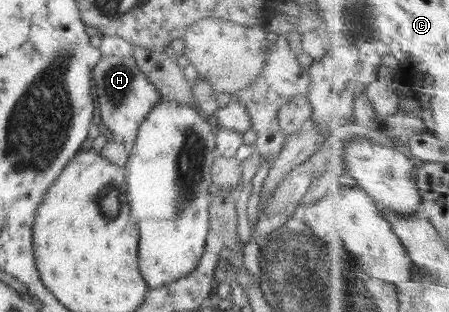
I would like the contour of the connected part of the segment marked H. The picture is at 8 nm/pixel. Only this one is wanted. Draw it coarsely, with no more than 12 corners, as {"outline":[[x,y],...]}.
{"outline":[[135,58],[93,68],[101,122],[130,152],[161,100]]}

